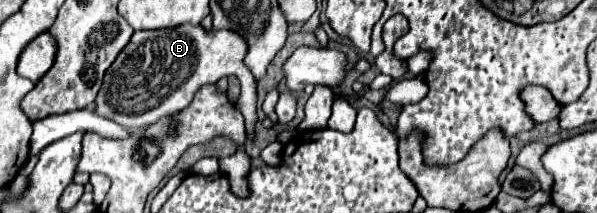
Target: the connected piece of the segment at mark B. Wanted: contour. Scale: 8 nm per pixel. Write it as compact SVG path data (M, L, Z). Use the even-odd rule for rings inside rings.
M182 24L180 28L156 32L134 32L128 46L118 54L104 76L96 98L96 112L128 130L144 128L166 114L186 108L200 86L216 84L222 76L236 76L240 80L241 94L235 108L244 114L246 132L252 136L256 122L256 80L244 64L246 54L248 46L244 40L228 30L216 32L194 24Z

